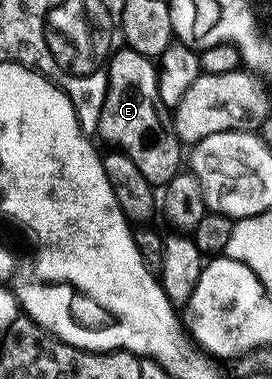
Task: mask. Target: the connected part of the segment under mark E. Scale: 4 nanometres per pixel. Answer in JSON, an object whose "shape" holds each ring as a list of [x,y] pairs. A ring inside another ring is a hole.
{"shape":[[[122,46],[110,57],[105,74],[106,97],[100,110],[97,135],[102,135],[111,149],[128,154],[128,158],[136,162],[136,170],[140,170],[150,184],[165,186],[183,167],[184,148],[173,131],[168,130],[167,125],[165,128],[158,117],[158,70],[155,61]]]}

